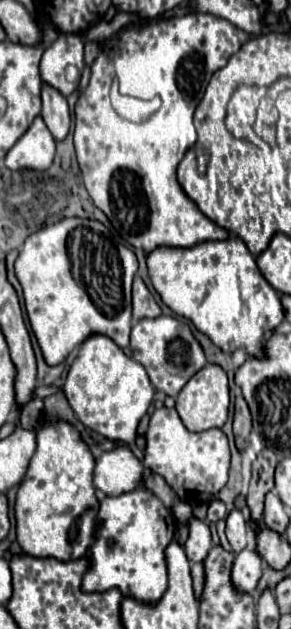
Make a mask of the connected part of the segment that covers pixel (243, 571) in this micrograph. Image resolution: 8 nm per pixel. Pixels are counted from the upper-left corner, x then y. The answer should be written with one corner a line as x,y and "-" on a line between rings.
245,548
239,554
235,554
233,562
233,584
241,592
253,592
259,578
261,578
261,556
257,550

